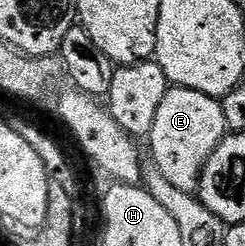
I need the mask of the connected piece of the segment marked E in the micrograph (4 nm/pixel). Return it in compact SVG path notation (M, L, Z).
M171 87L156 111L156 123L152 123L148 138L150 153L154 156L153 168L164 175L164 179L168 179L172 187L180 187L180 191L193 194L197 190L198 179L202 176L202 168L207 159L227 133L219 98L209 97L200 91Z

